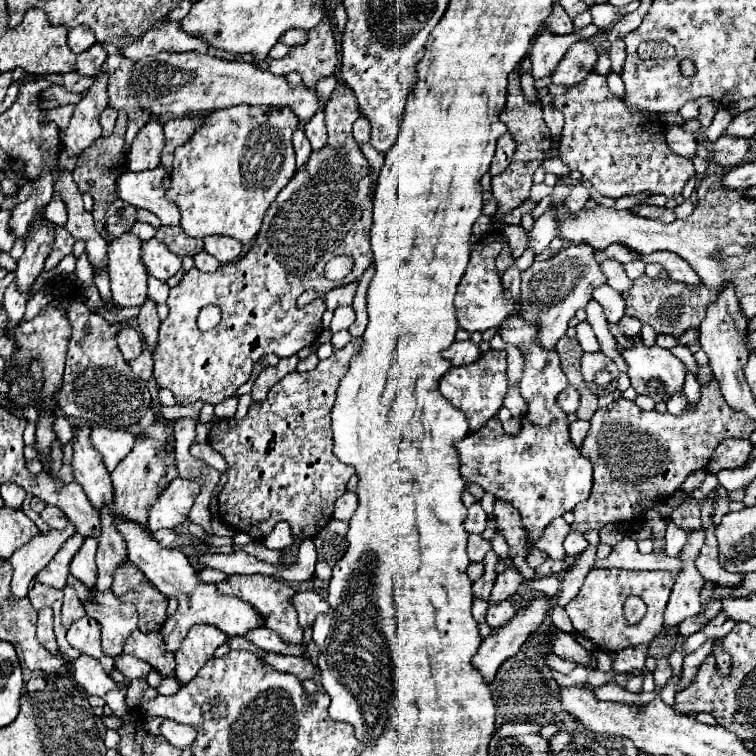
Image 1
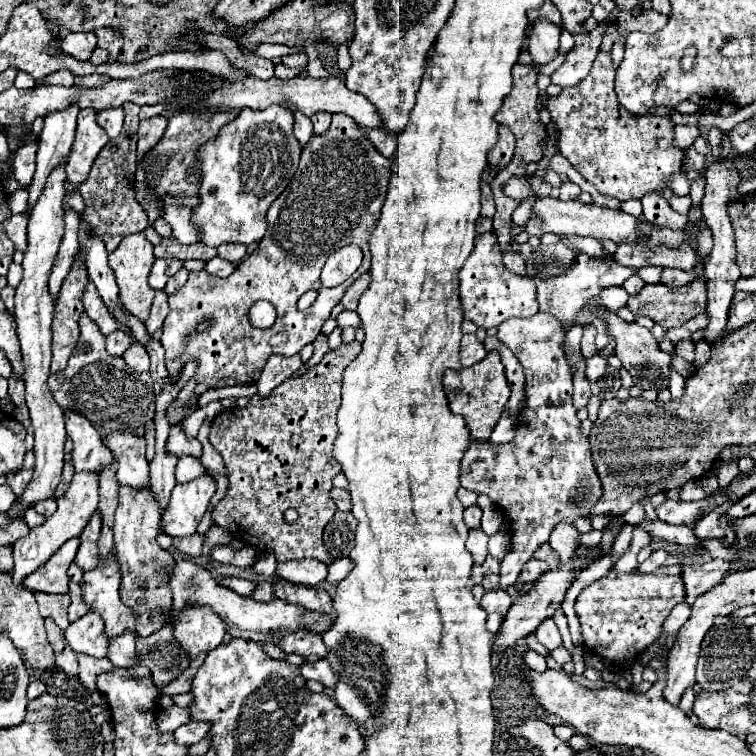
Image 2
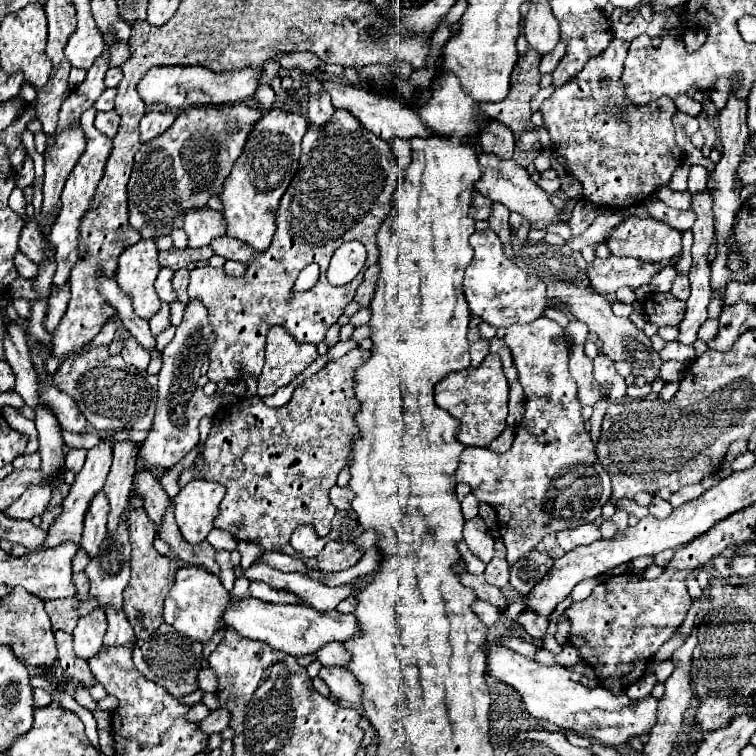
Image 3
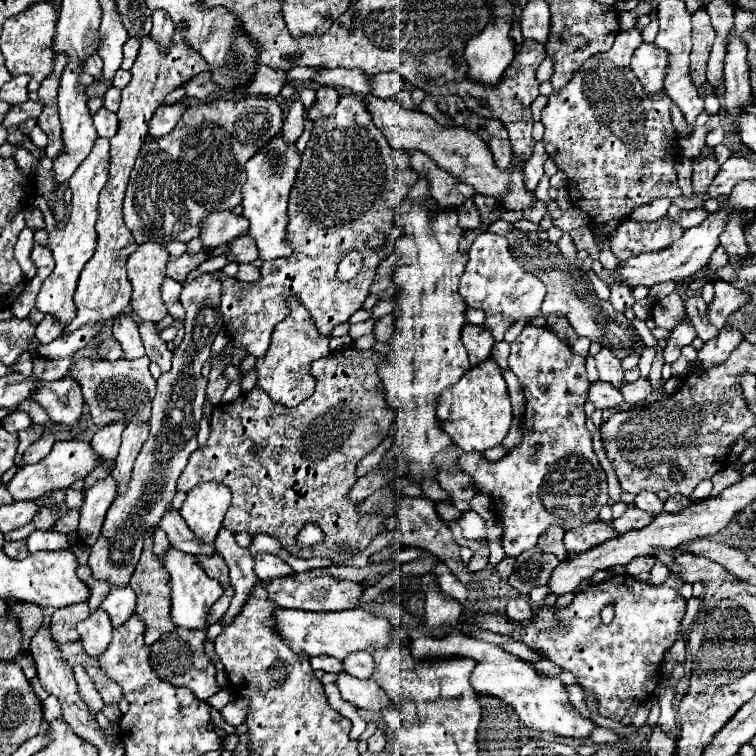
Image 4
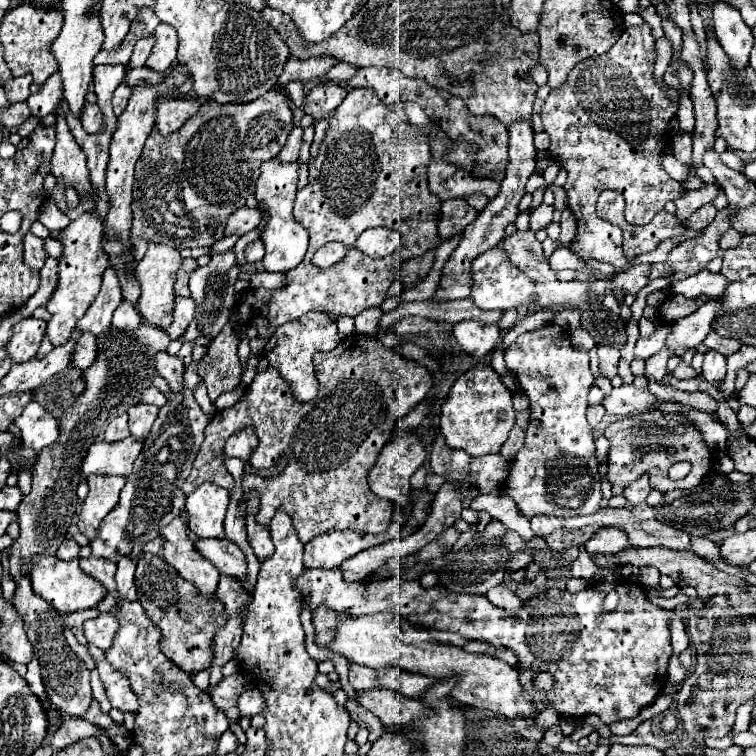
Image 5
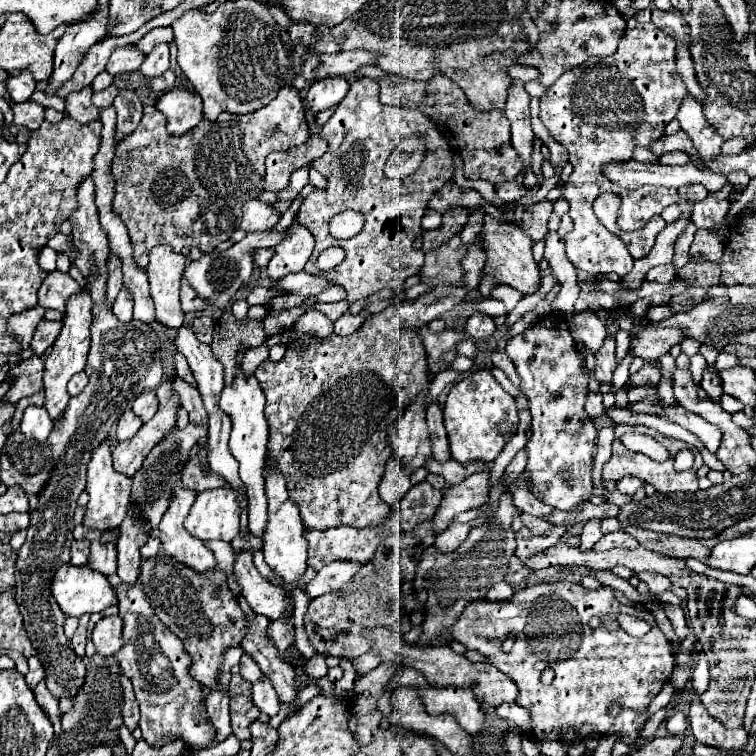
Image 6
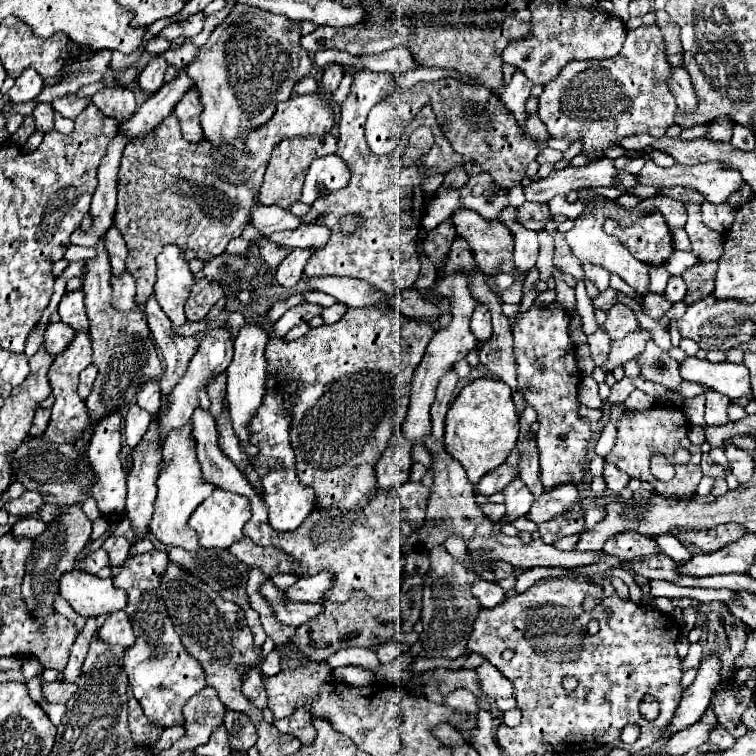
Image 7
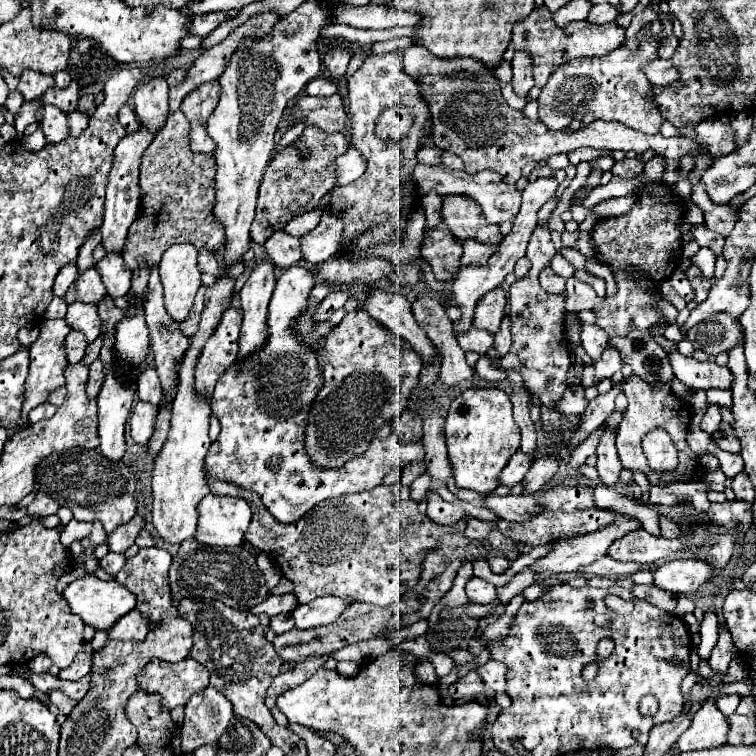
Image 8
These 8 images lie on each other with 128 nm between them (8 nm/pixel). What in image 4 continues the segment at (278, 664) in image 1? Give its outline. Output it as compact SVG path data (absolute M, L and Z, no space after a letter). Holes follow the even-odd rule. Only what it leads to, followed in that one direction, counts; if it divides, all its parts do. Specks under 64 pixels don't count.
M338 672L334 684L338 686L342 698L352 702L356 708L368 708L378 712L380 708L390 706L388 696L384 696L382 688L374 680L356 680L346 672Z

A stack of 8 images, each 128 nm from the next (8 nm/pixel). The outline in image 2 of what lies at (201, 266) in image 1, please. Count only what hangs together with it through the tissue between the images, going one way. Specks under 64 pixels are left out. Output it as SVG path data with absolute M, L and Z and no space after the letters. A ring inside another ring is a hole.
M218 256L212 258L212 260L206 260L206 266L204 266L204 270L214 274L214 276L230 276L234 272L234 268L236 266L232 262L226 262L226 260L218 258Z

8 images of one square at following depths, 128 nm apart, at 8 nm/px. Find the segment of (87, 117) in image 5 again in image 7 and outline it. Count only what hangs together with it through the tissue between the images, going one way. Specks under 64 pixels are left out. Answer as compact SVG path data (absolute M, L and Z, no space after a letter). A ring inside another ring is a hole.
M68 94L68 96L64 96L64 98L54 100L52 106L54 106L54 110L60 112L62 116L74 120L74 118L76 118L76 116L86 108L86 106L90 106L90 102L92 102L90 96L80 98L80 96L76 96L76 94Z

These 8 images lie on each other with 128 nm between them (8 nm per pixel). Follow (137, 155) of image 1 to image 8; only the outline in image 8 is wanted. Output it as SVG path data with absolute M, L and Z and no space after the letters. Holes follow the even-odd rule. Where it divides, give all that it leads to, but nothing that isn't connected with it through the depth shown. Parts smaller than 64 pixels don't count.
M214 80L214 82L206 82L200 88L192 90L182 102L180 110L184 112L184 116L190 122L192 152L214 152L214 148L216 148L216 144L206 134L206 120L218 104L218 94L220 94L220 86Z

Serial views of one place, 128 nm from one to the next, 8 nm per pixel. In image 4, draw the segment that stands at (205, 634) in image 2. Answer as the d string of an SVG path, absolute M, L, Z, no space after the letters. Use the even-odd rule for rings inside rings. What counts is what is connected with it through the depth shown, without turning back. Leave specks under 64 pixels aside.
M170 548L164 556L164 568L170 574L170 618L176 626L190 628L190 630L204 630L206 632L206 622L208 622L208 612L212 604L222 596L222 586L218 580L212 580L196 562L196 558Z

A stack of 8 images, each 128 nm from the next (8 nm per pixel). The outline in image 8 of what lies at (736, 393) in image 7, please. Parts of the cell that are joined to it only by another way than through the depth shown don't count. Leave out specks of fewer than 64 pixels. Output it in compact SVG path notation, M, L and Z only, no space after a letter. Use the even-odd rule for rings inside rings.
M678 350L670 352L670 364L674 376L694 390L708 390L708 388L732 388L732 372L728 366L718 366L716 362L696 362L694 358L682 356Z

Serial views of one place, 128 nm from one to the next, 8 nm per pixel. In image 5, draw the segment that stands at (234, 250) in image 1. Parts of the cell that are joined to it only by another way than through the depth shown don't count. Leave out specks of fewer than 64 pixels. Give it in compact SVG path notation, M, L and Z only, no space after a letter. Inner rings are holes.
M256 240L256 242L248 244L244 252L246 252L246 260L248 260L248 262L258 262L258 260L262 260L262 258L264 258L264 244L262 244L262 240Z

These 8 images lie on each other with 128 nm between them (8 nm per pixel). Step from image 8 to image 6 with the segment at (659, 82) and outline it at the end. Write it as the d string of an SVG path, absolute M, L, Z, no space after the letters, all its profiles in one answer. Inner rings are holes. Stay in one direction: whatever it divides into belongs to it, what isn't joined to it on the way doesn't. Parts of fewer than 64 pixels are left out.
M686 96L682 100L682 106L678 110L678 122L682 130L686 130L694 142L694 148L700 152L702 160L716 160L716 146L722 146L724 140L718 136L718 132L708 124L704 118L702 106L698 100Z

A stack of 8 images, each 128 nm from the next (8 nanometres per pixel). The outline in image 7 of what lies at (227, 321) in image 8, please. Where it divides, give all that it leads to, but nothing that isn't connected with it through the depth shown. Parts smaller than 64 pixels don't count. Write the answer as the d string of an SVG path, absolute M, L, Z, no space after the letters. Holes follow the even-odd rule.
M220 326L220 328L212 328L204 340L200 342L198 352L192 356L190 364L188 364L188 372L180 378L180 382L176 384L176 388L172 388L172 396L162 396L162 408L160 408L160 436L166 436L168 432L182 428L184 424L188 424L192 410L198 406L198 396L196 392L202 390L208 382L210 376L220 374L228 368L230 360L232 360L234 348L232 348L232 340L230 340L230 332L228 328Z

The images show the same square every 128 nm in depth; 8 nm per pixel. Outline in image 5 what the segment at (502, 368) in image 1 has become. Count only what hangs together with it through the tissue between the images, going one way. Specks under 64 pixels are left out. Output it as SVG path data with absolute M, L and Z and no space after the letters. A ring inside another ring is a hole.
M476 364L460 374L440 408L440 434L450 448L462 448L470 456L498 454L514 426L512 392L488 364Z

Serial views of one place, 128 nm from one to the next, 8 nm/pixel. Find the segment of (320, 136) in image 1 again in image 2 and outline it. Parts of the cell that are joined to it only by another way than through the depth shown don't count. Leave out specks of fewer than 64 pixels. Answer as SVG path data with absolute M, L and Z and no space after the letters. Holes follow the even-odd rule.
M318 112L310 120L314 126L314 134L324 134L330 128L330 114L328 112Z

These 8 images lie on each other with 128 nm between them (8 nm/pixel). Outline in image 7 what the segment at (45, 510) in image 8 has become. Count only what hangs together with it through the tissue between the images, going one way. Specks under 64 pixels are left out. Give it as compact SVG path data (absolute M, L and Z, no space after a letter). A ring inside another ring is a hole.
M24 492L20 498L6 502L4 510L10 514L30 514L30 512L36 512L42 502L44 500L42 500L40 492Z

